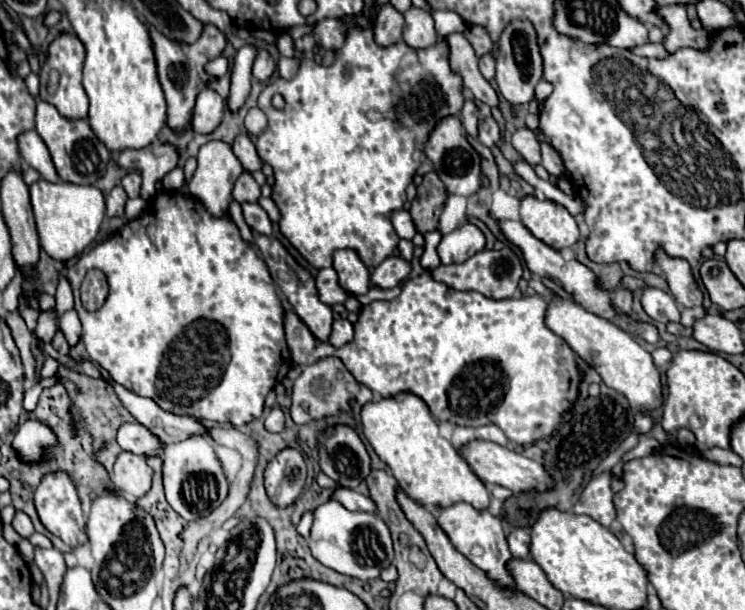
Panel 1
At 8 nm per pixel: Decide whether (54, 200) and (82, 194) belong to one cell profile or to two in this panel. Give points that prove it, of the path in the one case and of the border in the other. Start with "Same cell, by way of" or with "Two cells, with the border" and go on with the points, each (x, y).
Same cell, by way of (52, 194)

